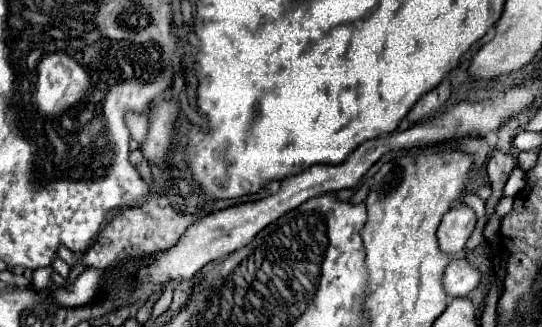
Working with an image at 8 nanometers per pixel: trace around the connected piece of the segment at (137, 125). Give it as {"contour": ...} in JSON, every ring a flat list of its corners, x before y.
{"contour":[[128,112,126,114,126,126,132,134,132,138,142,144,146,138,146,130,148,130,148,116,146,114,136,114,136,112]]}

